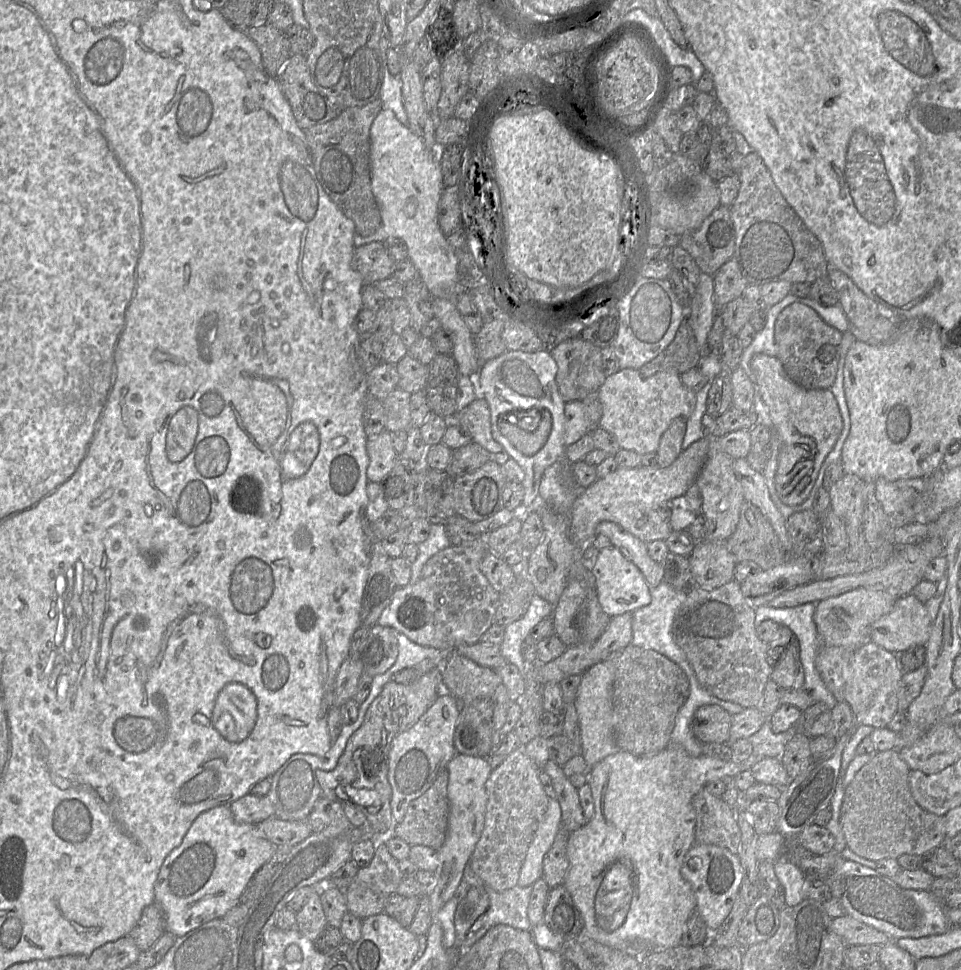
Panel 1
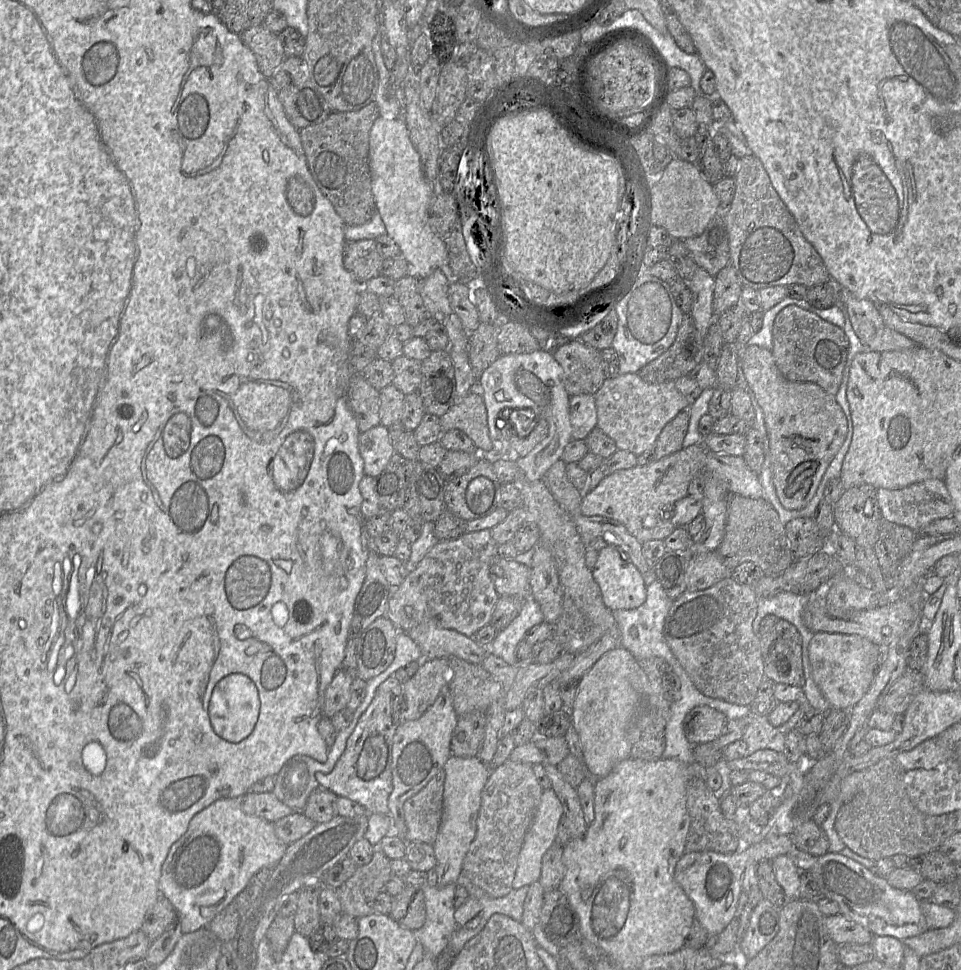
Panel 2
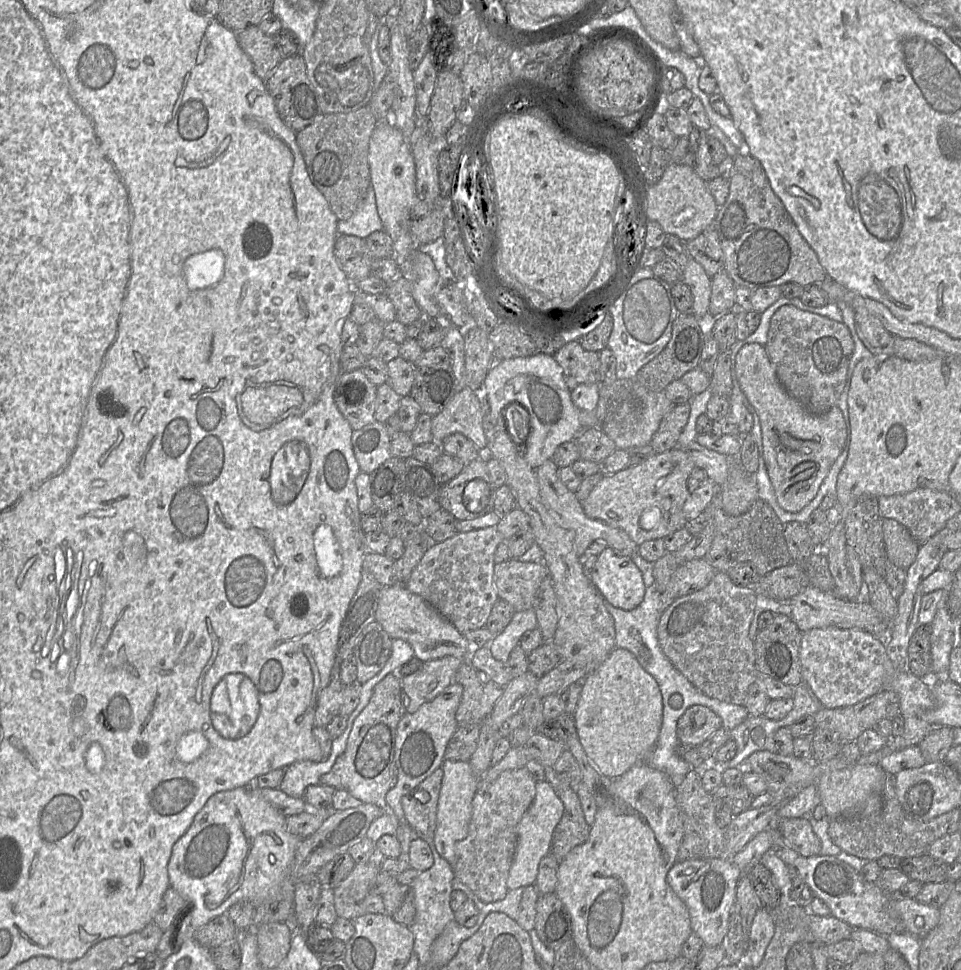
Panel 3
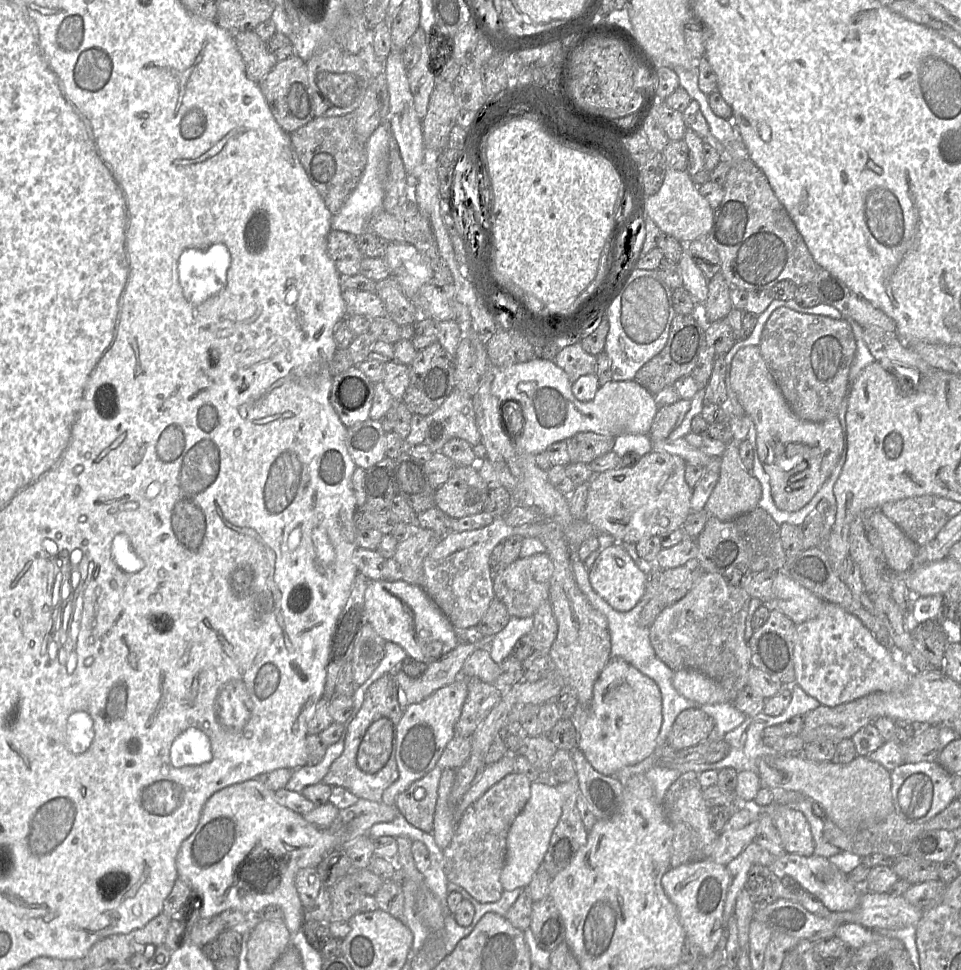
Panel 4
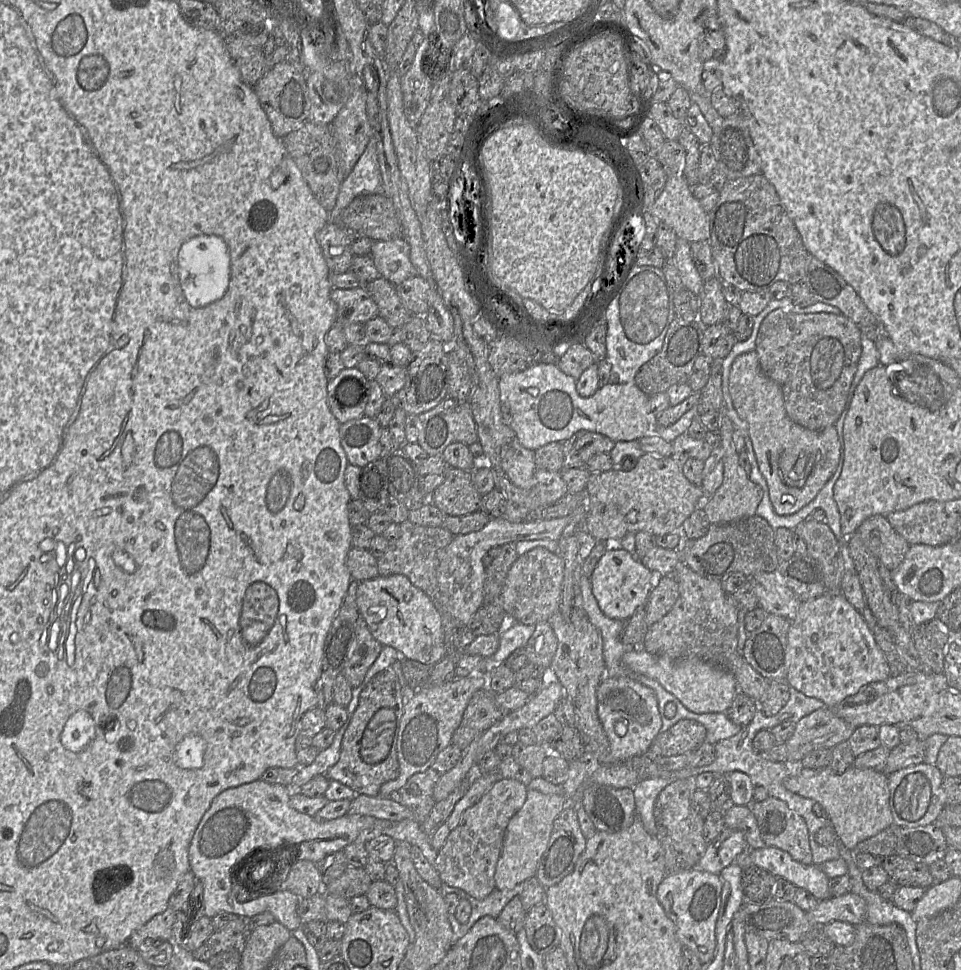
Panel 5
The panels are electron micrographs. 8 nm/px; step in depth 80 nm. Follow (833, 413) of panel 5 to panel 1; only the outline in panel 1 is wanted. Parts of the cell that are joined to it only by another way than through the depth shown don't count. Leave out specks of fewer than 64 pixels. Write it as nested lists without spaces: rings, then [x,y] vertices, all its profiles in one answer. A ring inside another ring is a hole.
[[[792,303],[777,316],[774,328],[777,357],[788,377],[808,390],[830,390],[835,382],[843,333],[828,325],[812,308]]]

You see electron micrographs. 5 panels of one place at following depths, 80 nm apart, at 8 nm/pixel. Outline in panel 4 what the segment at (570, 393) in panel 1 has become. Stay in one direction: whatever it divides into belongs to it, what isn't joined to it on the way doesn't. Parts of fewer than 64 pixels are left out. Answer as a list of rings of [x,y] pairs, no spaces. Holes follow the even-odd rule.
[[[580,343],[566,346],[556,356],[555,363],[567,374],[573,384],[580,377],[596,374],[597,356],[586,352]]]

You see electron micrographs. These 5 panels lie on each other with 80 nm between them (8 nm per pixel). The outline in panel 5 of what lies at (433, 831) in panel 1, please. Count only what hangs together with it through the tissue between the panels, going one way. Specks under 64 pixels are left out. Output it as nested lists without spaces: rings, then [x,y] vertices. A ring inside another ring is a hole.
[[[430,767],[411,776],[402,788],[393,791],[389,797],[409,808],[410,819],[422,824],[436,804],[433,793],[440,776]]]

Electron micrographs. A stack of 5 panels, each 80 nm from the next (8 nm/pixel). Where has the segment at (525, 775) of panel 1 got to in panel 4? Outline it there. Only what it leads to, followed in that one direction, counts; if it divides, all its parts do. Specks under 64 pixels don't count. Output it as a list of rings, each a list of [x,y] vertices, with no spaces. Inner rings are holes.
[[[517,772],[494,784],[466,809],[450,844],[443,850],[448,881],[464,888],[480,903],[494,903],[502,896],[500,876],[506,860],[508,832],[530,798],[530,786],[530,780]]]

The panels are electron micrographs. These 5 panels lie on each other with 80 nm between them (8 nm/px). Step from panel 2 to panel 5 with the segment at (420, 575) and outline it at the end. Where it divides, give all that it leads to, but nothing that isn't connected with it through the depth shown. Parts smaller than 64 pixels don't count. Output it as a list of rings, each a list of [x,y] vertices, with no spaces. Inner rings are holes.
[[[567,516],[519,523],[505,518],[491,518],[481,530],[454,536],[451,543],[439,552],[437,582],[438,610],[441,616],[442,612],[448,612],[457,619],[459,625],[467,626],[476,611],[484,604],[486,568],[483,557],[491,548],[518,541],[559,540],[569,523],[570,517]]]

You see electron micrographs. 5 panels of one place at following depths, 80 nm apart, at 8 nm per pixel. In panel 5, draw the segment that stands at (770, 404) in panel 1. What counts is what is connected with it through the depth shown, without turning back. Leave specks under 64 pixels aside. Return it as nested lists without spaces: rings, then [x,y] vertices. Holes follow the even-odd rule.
[[[755,350],[741,354],[733,361],[729,392],[738,416],[747,423],[758,467],[767,482],[774,511],[780,516],[793,515],[817,496],[837,469],[841,447],[835,425],[821,431],[811,431],[793,422],[786,413],[781,387],[763,373]]]

